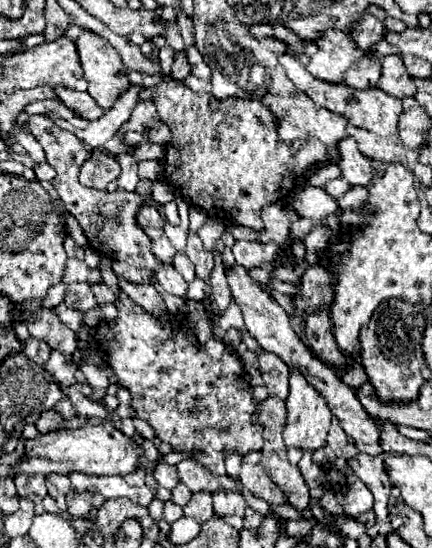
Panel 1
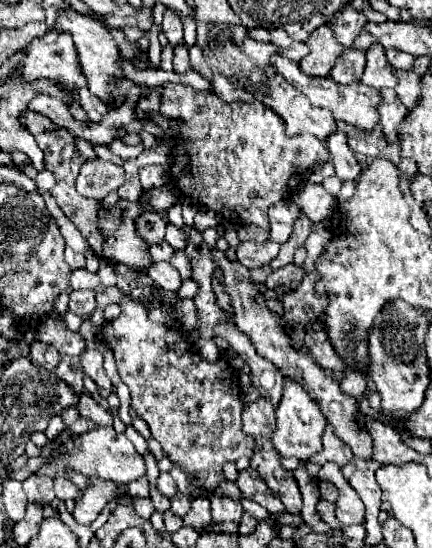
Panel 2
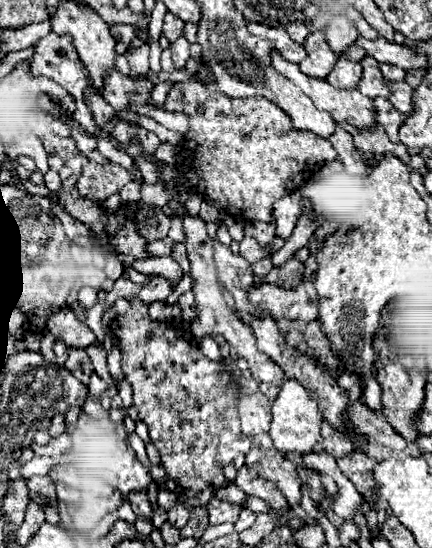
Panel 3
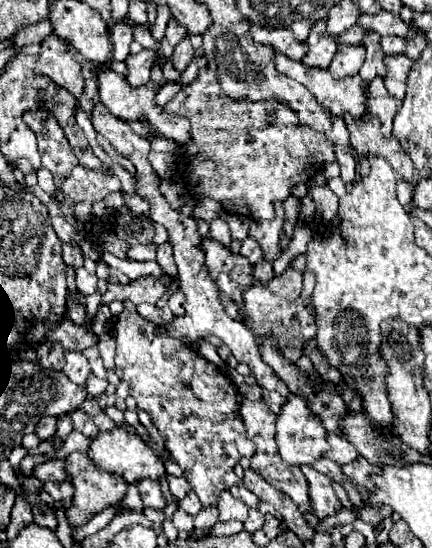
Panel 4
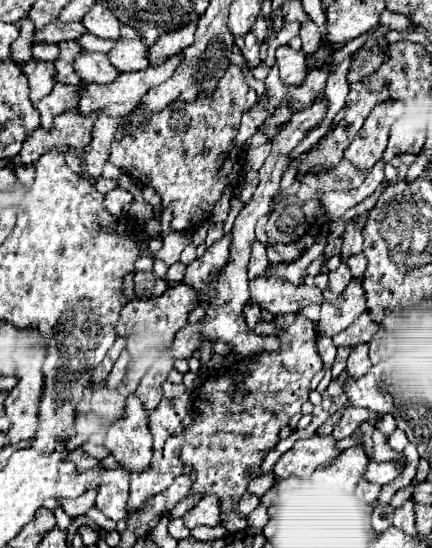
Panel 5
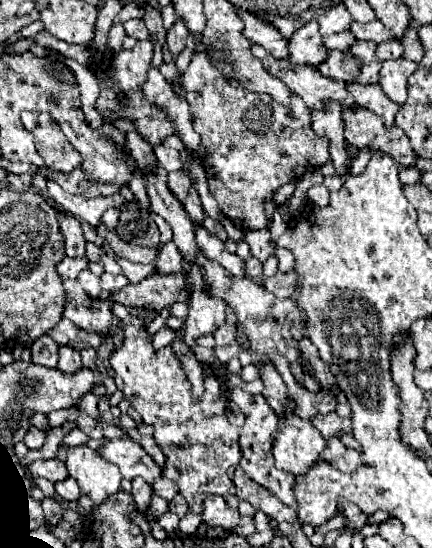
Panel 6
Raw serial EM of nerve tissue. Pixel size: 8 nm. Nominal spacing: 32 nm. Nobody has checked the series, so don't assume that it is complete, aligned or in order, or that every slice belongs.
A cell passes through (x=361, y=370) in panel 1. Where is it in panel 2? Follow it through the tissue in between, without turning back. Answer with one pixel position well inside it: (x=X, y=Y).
(x=354, y=384)

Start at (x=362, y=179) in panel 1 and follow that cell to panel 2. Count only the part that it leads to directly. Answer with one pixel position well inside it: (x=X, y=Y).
(x=347, y=169)

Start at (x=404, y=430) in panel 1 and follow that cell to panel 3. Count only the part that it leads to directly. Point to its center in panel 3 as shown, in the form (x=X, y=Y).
(x=427, y=443)

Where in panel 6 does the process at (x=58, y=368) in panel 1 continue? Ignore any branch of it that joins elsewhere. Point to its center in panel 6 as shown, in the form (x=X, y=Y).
(x=70, y=360)

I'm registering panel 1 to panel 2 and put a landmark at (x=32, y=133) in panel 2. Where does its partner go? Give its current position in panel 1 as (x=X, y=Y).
(x=35, y=132)

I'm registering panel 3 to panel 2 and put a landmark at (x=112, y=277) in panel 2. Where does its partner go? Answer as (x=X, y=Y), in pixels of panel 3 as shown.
(x=118, y=273)

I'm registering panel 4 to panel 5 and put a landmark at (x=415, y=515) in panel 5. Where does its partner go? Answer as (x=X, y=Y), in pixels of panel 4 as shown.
(x=9, y=511)

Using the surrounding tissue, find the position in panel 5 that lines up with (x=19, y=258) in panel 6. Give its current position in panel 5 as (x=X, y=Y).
(x=407, y=251)

